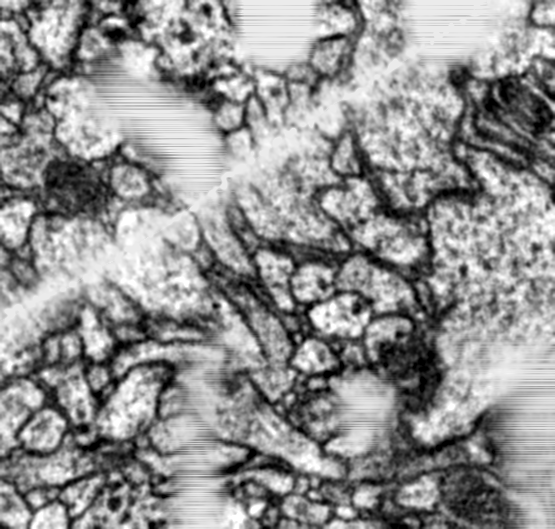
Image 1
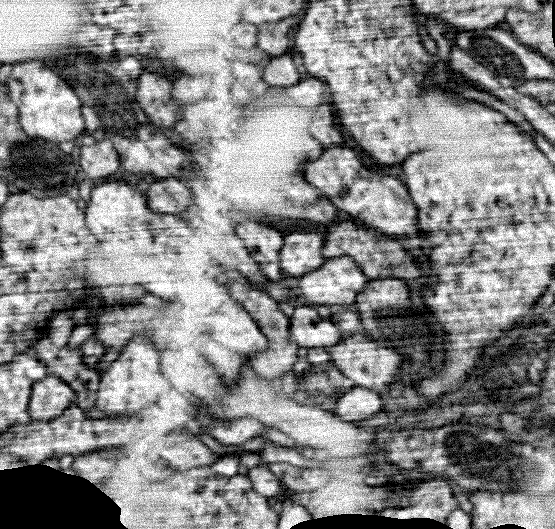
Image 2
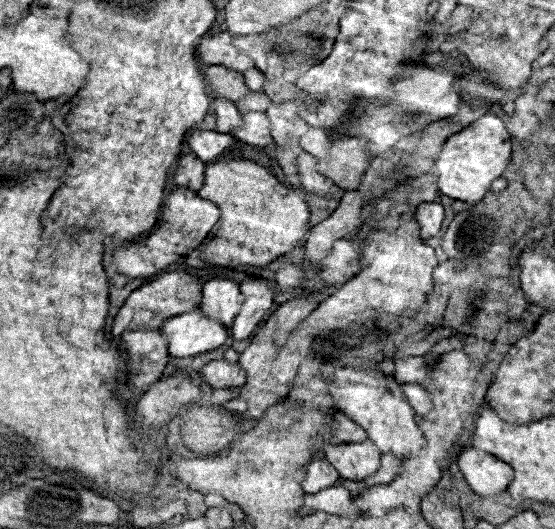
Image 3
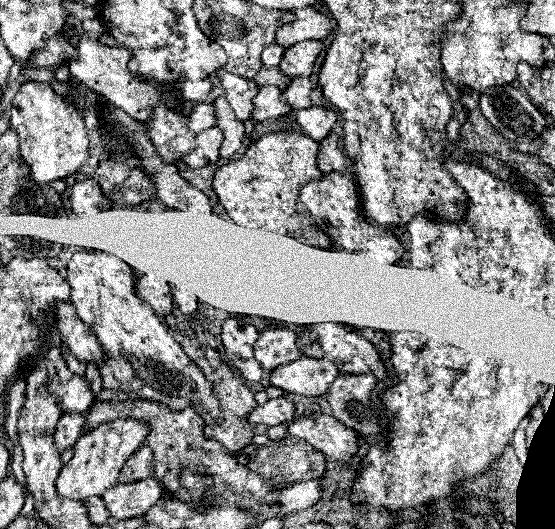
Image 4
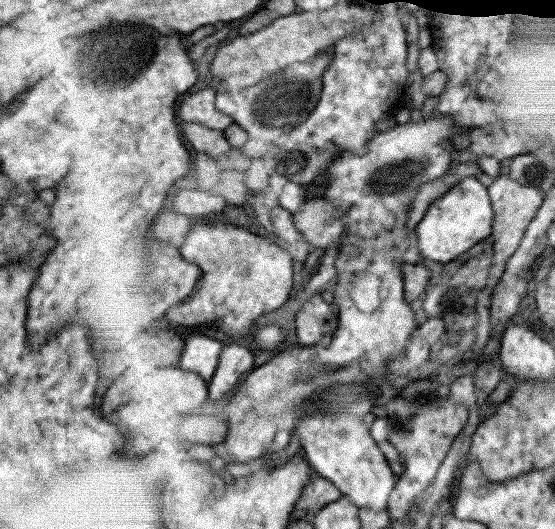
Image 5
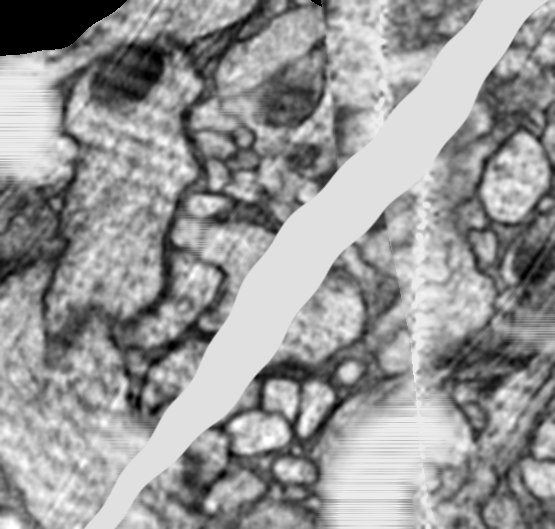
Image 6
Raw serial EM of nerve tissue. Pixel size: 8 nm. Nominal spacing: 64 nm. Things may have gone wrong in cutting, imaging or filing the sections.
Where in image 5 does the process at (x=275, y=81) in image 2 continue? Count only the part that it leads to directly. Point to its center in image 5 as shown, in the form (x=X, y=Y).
(x=206, y=173)

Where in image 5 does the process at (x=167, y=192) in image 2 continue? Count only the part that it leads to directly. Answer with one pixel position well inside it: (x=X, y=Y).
(x=314, y=320)

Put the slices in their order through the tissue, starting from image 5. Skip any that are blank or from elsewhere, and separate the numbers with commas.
5, 6, 3, 4, 1, 2

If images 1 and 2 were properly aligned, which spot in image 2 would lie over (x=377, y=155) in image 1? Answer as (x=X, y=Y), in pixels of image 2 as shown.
(x=354, y=120)

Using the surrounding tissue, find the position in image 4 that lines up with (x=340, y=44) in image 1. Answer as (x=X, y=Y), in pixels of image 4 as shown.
(x=310, y=49)

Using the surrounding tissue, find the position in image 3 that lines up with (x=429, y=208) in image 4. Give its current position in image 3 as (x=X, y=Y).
(x=87, y=213)

